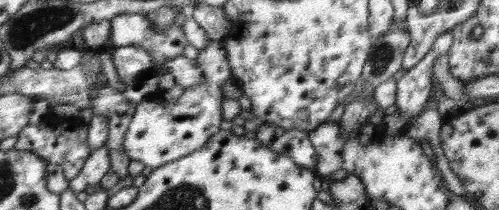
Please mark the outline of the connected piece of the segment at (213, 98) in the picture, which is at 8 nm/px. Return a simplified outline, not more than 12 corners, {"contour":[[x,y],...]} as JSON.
{"contour":[[224,42],[195,62],[202,82],[134,106],[122,142],[152,168],[198,151],[225,120],[234,79]]}

